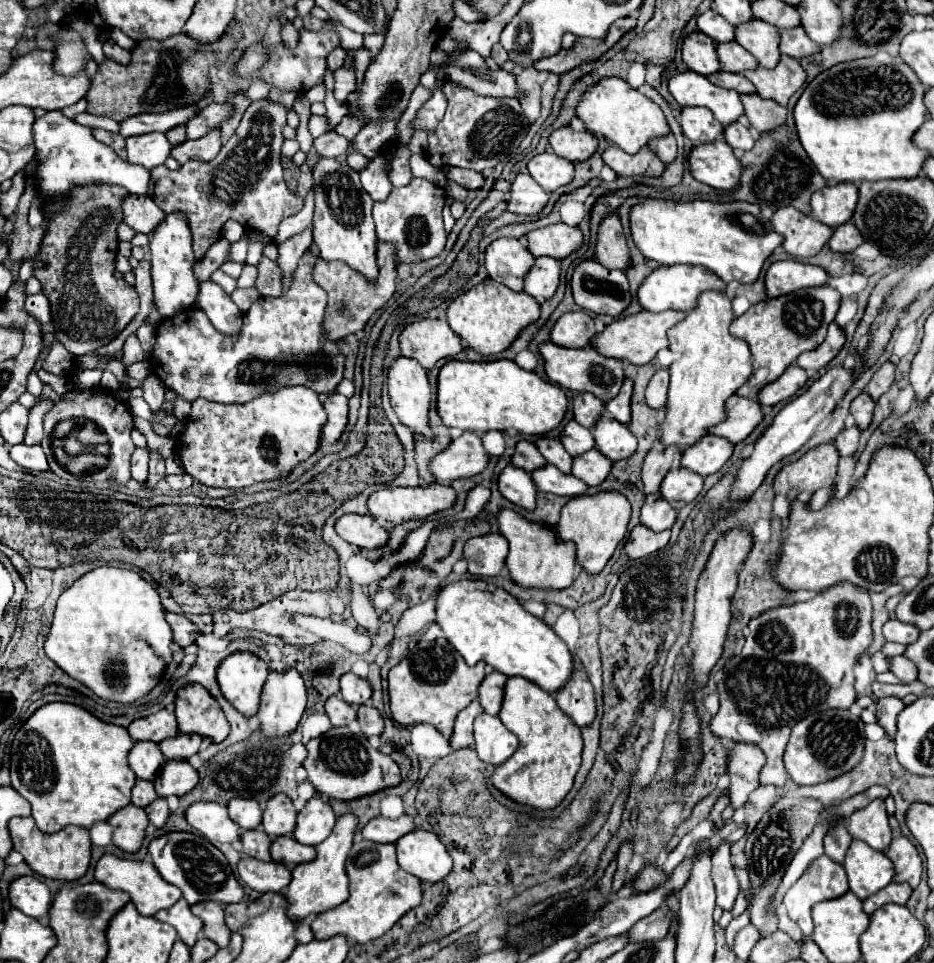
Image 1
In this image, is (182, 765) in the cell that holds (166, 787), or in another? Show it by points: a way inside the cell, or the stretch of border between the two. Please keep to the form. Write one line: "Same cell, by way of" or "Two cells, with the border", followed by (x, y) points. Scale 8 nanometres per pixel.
Same cell, by way of (171, 776)

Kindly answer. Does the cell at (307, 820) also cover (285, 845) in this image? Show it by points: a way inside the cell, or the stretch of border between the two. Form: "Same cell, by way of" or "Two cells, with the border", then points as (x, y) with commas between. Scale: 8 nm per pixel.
Two cells, with the border (293, 835), (293, 837), (296, 840), (298, 840), (300, 844), (316, 847)

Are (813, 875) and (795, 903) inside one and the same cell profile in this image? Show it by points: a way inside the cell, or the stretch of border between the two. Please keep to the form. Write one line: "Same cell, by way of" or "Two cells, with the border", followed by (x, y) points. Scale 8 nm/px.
Same cell, by way of (799, 889)

